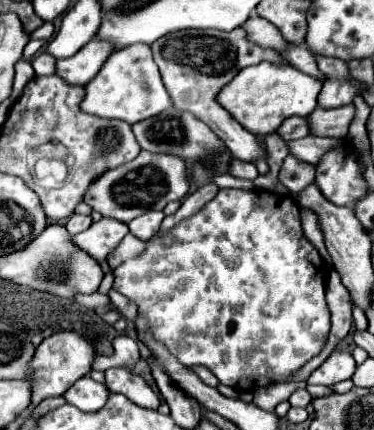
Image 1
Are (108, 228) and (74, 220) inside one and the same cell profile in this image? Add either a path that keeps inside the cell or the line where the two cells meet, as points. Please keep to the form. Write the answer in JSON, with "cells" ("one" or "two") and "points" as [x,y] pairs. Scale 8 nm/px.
{"cells":"two","points":[[72,236],[85,232],[92,225],[92,222]]}

